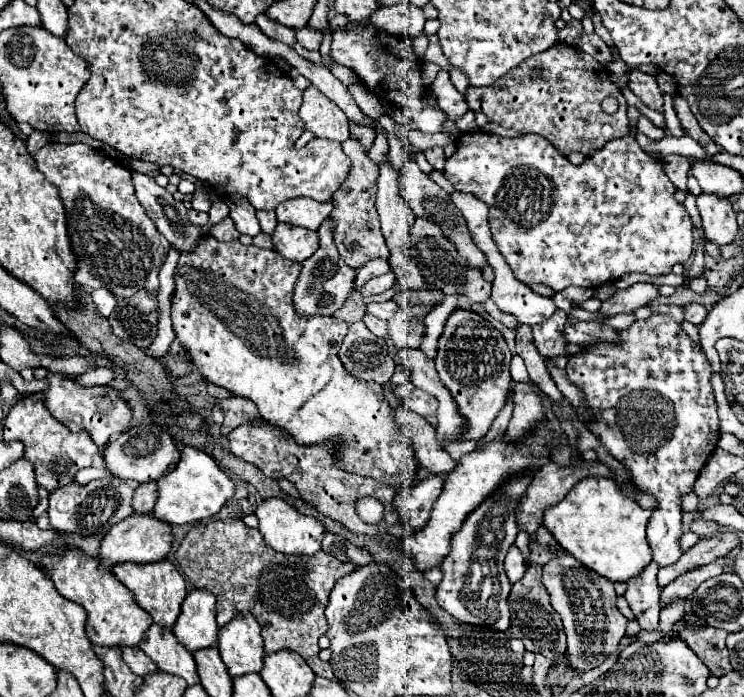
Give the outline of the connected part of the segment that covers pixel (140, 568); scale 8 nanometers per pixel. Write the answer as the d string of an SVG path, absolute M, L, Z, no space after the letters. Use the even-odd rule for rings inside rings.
M163 559L163 561L155 561L155 563L147 563L147 565L139 565L139 563L119 563L113 569L113 575L127 587L133 591L135 601L151 615L151 619L163 627L173 627L175 619L181 613L181 603L187 595L185 589L185 581L181 577L181 573L177 571L177 567Z

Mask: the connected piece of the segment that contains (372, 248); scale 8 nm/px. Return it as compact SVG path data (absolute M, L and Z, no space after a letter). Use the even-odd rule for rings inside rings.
M349 137L347 141L341 143L343 151L351 157L351 171L349 177L341 183L341 187L333 195L333 211L331 211L331 221L333 221L333 241L339 249L341 259L353 267L359 269L367 261L383 257L389 257L389 249L385 245L385 239L381 235L379 227L379 217L375 209L375 189L377 189L377 177L379 177L379 167L367 157L363 145Z

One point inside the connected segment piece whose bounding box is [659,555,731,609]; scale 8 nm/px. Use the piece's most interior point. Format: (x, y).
(682, 587)

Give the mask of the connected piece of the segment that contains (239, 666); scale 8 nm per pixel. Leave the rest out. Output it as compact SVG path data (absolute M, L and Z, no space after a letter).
M237 613L219 629L217 649L231 677L259 673L263 669L263 637L251 613Z

